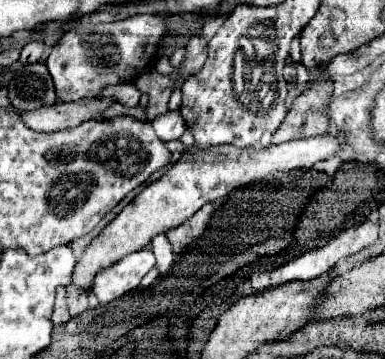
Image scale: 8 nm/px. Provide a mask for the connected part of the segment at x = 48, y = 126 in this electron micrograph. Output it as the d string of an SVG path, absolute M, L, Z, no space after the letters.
M98 97L94 101L74 101L74 103L54 103L50 107L42 107L30 113L22 113L22 121L32 131L40 133L54 133L68 127L78 127L84 121L98 119L108 105L114 101L108 97Z

